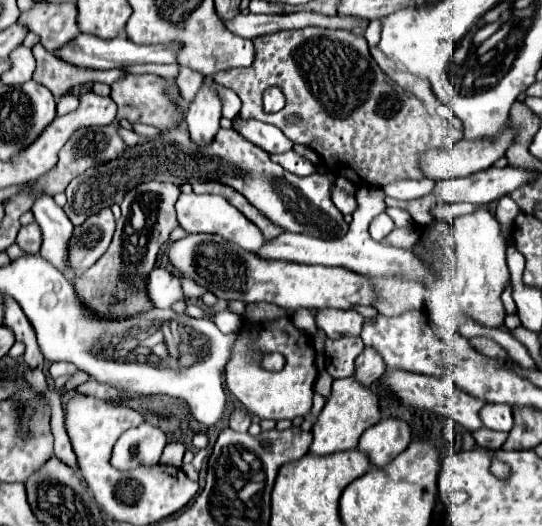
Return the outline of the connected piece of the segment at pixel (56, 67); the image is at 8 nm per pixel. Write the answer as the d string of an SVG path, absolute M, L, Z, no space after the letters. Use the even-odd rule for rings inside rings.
M35 44L33 54L37 60L37 70L33 74L33 80L53 92L55 98L65 94L65 90L85 84L85 82L105 82L113 84L119 76L123 76L123 70L91 70L91 68L77 68L69 62L61 62L59 56L53 52L47 52L47 48Z

